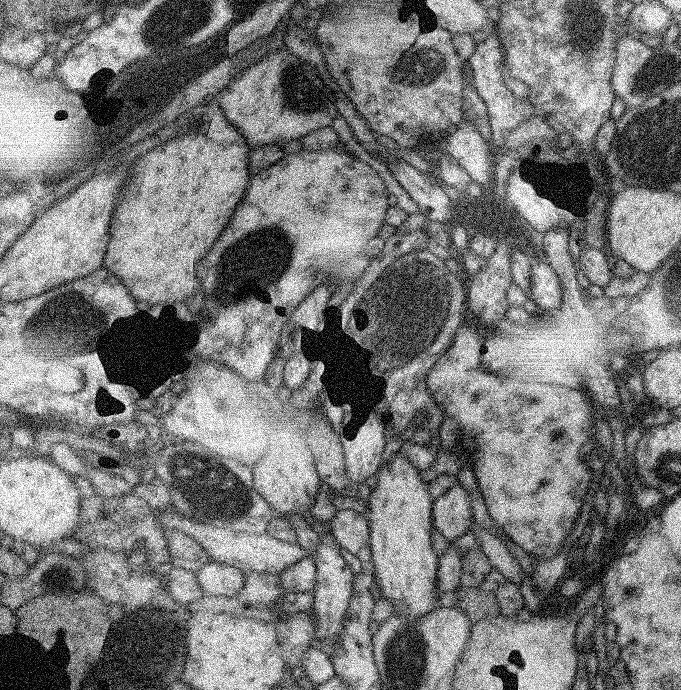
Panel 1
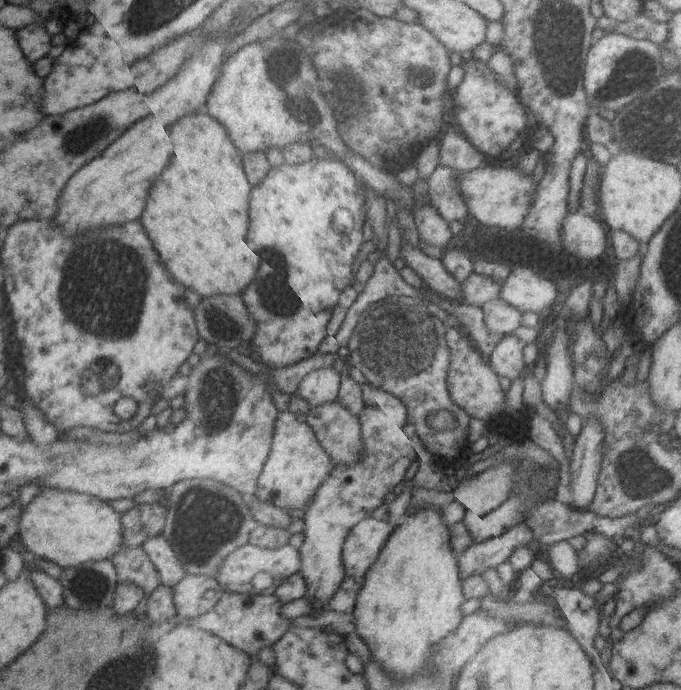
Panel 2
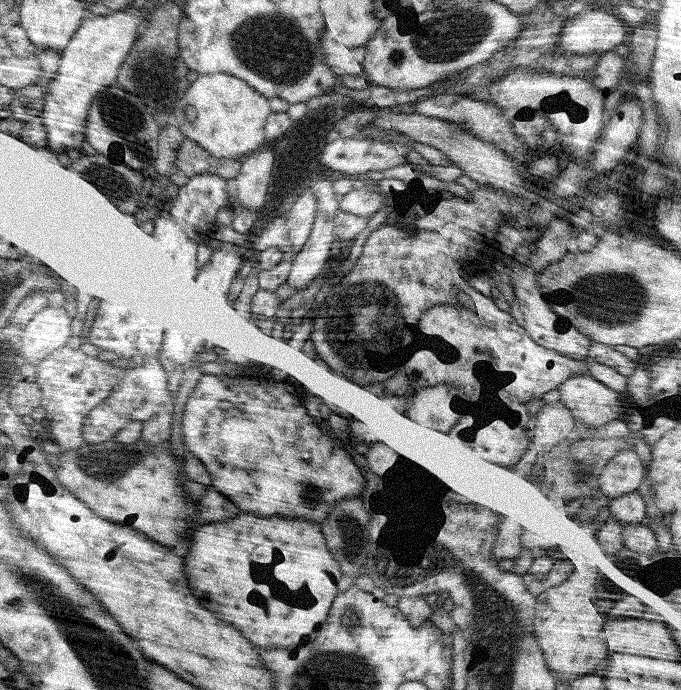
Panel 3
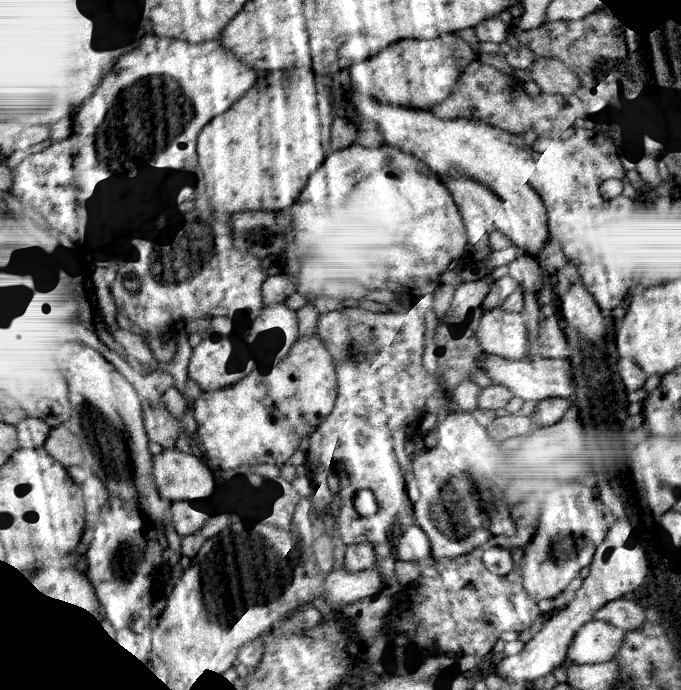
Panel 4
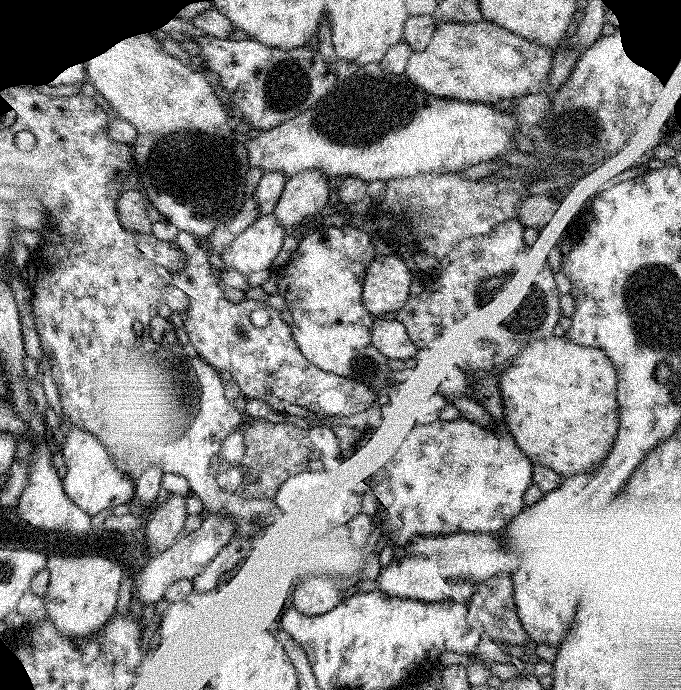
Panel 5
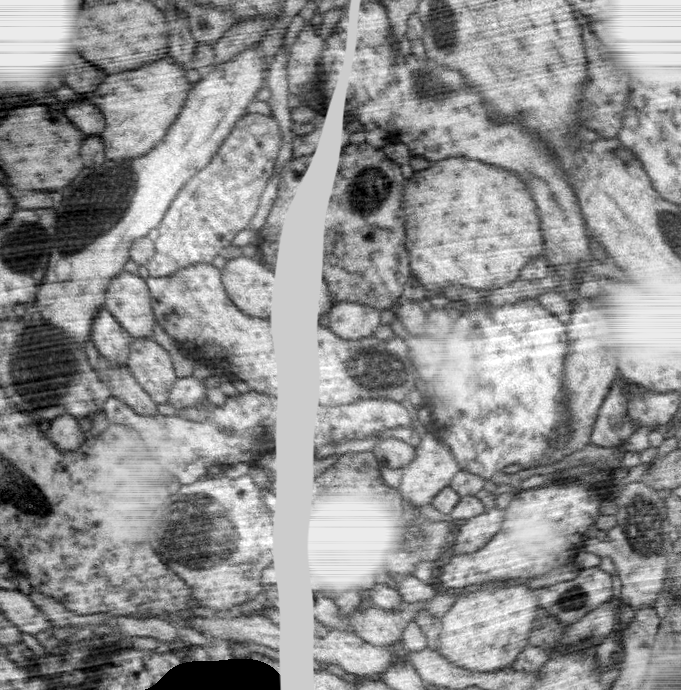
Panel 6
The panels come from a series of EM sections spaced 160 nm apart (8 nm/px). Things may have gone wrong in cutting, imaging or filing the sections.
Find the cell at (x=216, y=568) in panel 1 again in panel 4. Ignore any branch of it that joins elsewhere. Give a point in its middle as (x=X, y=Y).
(x=63, y=446)

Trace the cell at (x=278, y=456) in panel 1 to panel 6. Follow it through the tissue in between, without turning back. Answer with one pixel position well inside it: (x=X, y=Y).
(x=253, y=290)

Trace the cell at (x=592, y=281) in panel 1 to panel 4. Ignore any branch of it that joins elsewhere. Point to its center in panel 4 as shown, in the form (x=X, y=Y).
(x=577, y=304)

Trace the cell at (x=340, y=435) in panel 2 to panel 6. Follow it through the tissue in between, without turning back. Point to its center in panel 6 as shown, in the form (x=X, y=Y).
(x=352, y=323)

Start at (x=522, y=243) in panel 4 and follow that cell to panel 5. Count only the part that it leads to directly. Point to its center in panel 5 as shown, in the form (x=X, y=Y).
(x=458, y=557)

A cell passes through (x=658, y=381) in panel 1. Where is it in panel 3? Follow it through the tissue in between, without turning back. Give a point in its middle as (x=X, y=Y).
(x=342, y=21)

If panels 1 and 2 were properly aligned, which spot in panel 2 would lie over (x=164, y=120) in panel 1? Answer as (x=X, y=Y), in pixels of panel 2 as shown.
(x=162, y=89)

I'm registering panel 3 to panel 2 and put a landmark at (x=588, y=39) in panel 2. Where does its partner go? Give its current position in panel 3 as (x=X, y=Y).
(x=88, y=154)

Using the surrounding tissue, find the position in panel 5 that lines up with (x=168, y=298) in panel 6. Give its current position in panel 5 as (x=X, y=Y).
(x=322, y=237)

